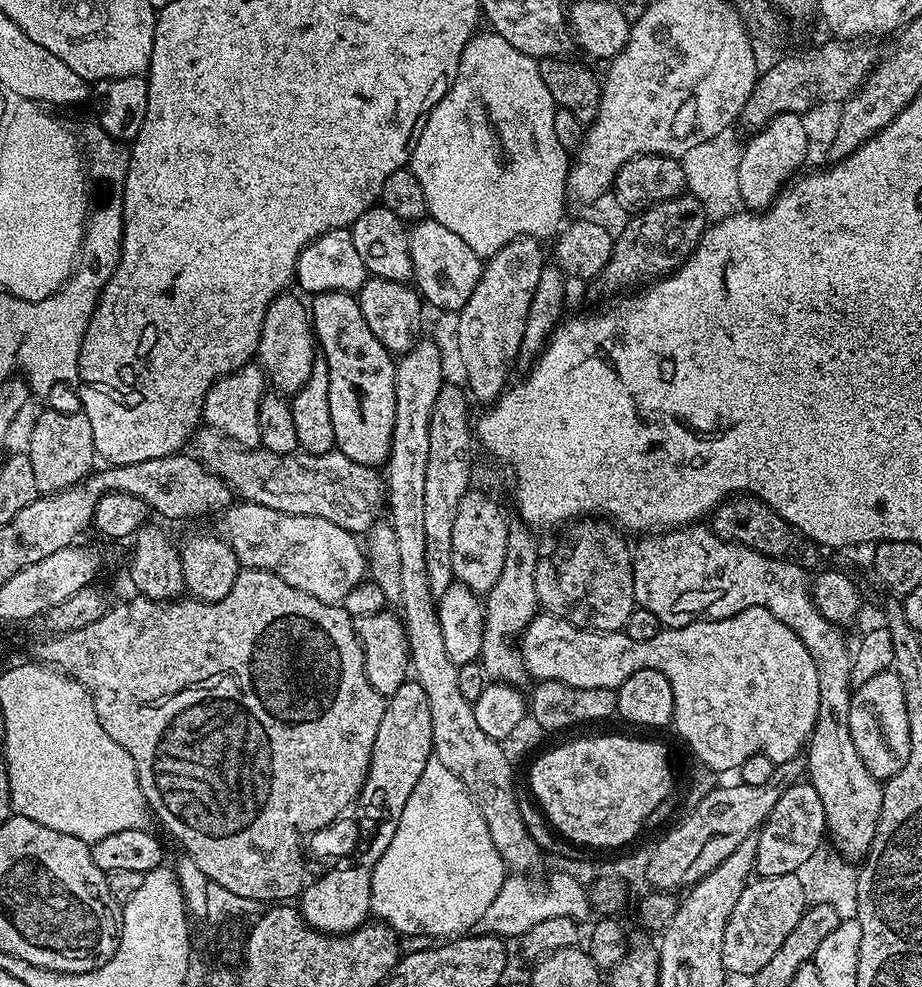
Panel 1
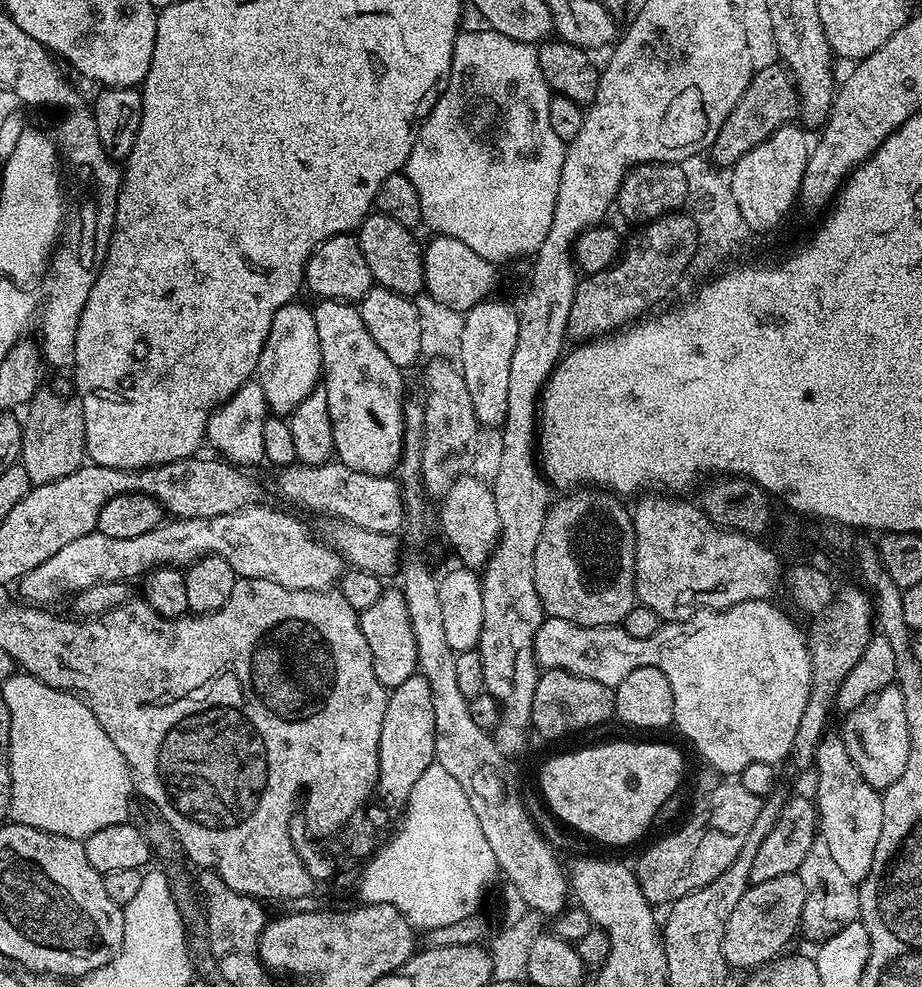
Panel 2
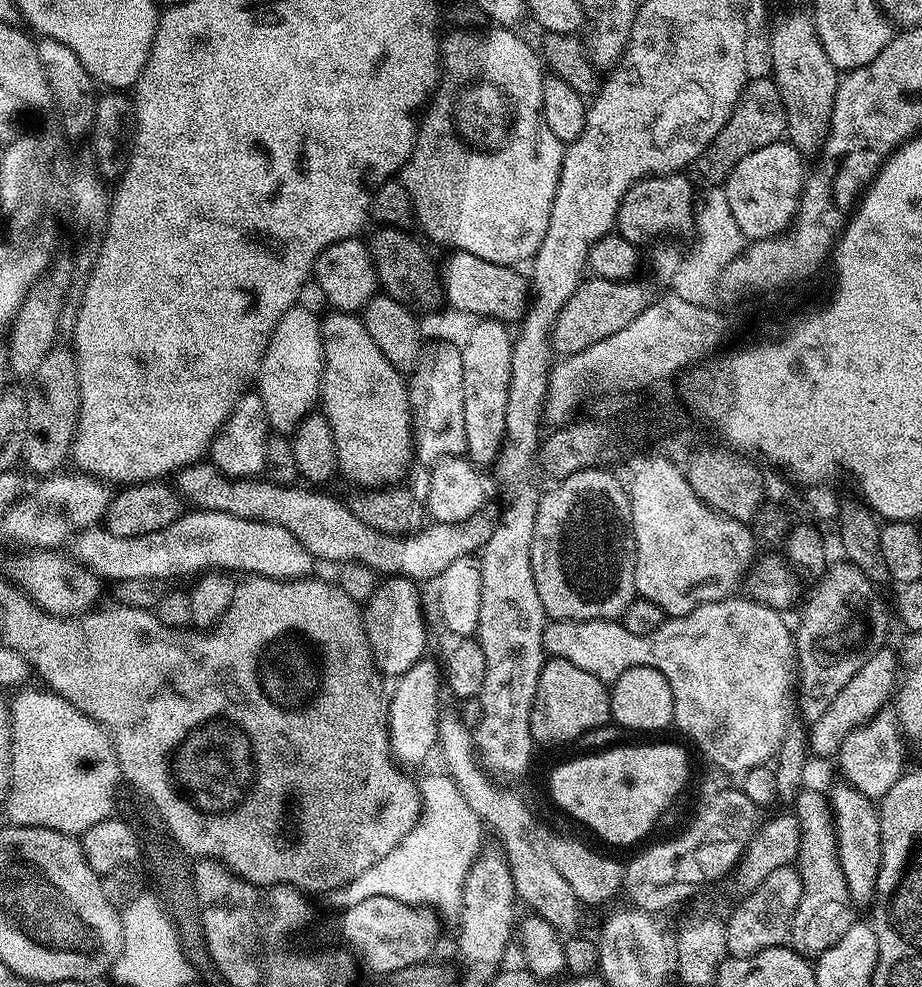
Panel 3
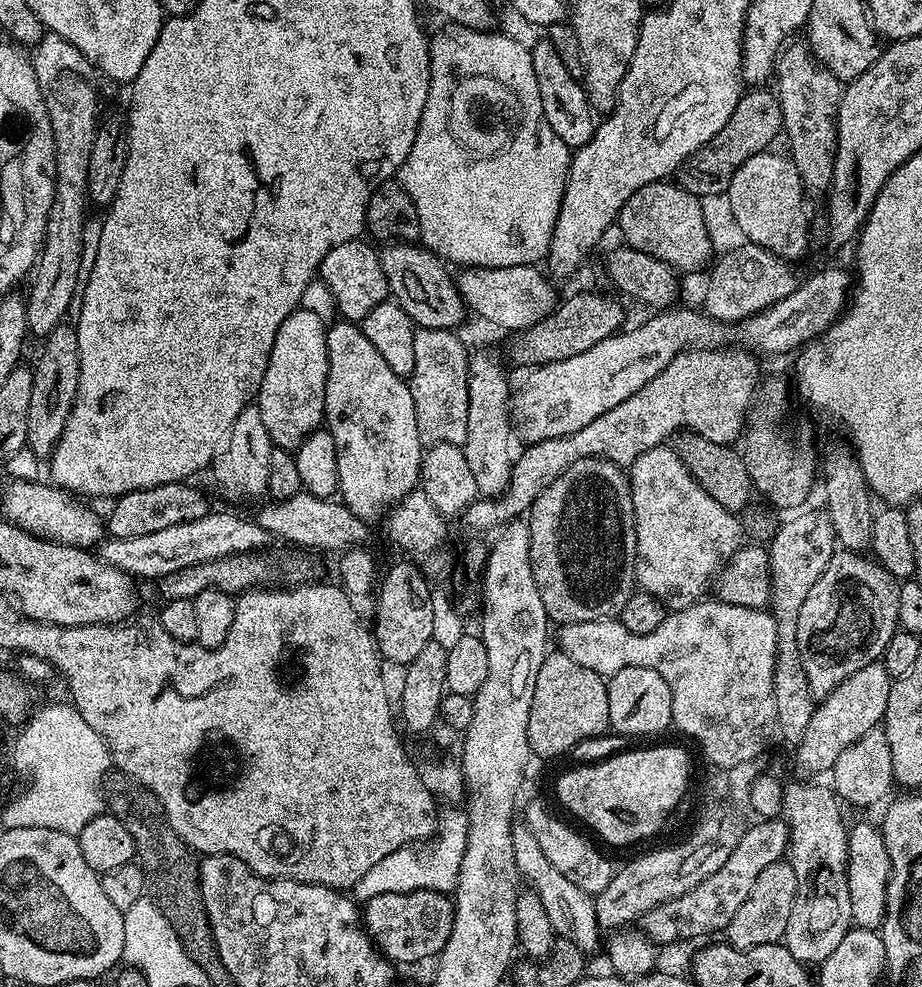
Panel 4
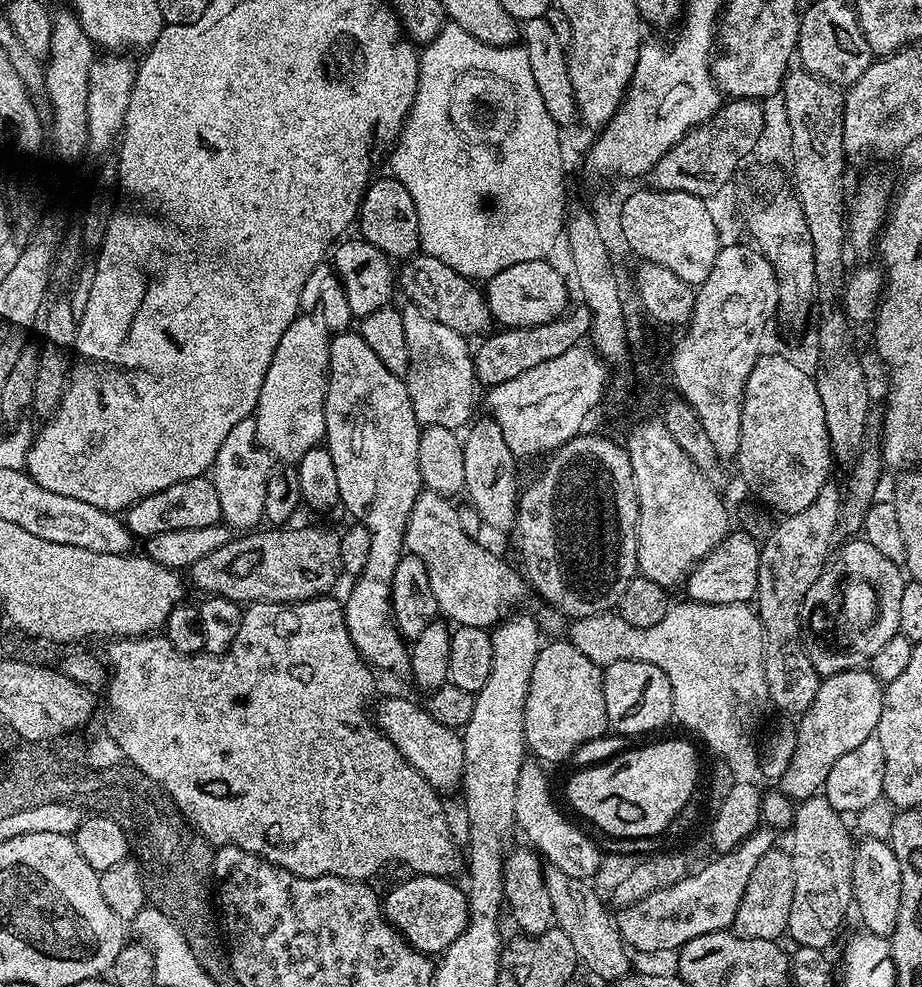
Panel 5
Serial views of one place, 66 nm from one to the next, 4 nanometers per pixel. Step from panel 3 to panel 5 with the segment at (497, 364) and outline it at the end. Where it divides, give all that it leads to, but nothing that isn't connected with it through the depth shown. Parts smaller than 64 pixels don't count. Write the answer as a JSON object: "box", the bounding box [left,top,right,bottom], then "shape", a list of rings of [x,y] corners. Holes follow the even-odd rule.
{"box":[463,419,519,531],"shape":[[[477,419],[465,433],[463,439],[463,461],[465,463],[464,486],[472,506],[478,510],[481,523],[496,530],[511,531],[515,527],[516,510],[519,507],[518,458],[508,447],[502,428],[496,420]]]}

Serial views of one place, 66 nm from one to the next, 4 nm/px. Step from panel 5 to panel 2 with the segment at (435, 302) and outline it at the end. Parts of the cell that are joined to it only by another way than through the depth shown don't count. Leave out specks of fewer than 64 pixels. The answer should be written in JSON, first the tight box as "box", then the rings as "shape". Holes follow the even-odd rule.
{"box":[358,211,425,298],"shape":[[[378,211],[368,215],[358,229],[362,258],[366,258],[366,266],[370,266],[373,281],[381,288],[415,298],[425,291],[424,258],[421,241],[412,236],[415,236],[413,229]]]}

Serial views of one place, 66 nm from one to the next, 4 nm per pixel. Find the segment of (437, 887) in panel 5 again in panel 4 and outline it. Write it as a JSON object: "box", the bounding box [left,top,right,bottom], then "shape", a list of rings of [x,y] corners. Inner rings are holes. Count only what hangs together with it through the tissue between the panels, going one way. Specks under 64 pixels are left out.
{"box":[362,890,454,964],"shape":[[[414,890],[398,894],[378,894],[370,898],[362,908],[362,923],[377,948],[393,962],[416,964],[419,960],[431,961],[450,938],[454,926],[454,900],[451,895],[434,890]]]}

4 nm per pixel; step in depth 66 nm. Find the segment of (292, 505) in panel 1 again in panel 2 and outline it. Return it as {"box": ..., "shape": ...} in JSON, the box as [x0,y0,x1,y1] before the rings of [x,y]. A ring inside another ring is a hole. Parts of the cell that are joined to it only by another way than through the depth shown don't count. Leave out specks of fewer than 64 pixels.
{"box":[276,460,404,533],"shape":[[[331,460],[318,466],[295,463],[288,465],[277,473],[276,484],[281,494],[288,500],[316,512],[328,513],[344,520],[351,527],[365,528],[368,531],[391,533],[398,522],[404,520],[404,493],[399,479],[392,476],[375,476],[362,474],[361,471],[350,470],[344,463]]]}

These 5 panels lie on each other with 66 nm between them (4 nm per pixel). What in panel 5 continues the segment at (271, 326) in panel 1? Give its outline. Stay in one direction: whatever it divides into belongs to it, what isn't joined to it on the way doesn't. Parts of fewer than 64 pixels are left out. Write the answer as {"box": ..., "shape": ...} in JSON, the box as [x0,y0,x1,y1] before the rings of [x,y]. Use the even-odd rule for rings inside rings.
{"box":[254,314,330,462],"shape":[[[301,314],[296,317],[294,322],[290,322],[290,326],[286,326],[286,334],[282,334],[282,342],[278,342],[278,350],[274,350],[274,358],[270,362],[270,370],[266,370],[266,382],[262,382],[262,394],[256,403],[256,411],[254,419],[256,421],[256,439],[264,449],[268,451],[269,456],[280,462],[299,462],[302,454],[306,454],[306,450],[321,447],[324,435],[324,399],[326,398],[326,390],[328,389],[328,341],[330,339],[330,331],[323,324],[317,315]]]}

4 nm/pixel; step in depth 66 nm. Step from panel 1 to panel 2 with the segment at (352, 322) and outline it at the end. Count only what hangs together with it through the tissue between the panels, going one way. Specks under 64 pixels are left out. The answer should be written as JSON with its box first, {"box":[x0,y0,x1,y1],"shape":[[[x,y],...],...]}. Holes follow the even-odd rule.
{"box":[312,300,405,476],"shape":[[[320,300],[312,308],[314,322],[318,326],[318,346],[324,359],[322,369],[322,386],[326,390],[326,406],[330,406],[330,422],[334,430],[334,453],[335,459],[344,463],[350,470],[361,471],[362,474],[374,474],[375,476],[392,476],[400,467],[400,455],[404,449],[404,376],[405,373],[390,358],[386,358],[386,353],[374,343],[374,338],[370,338],[370,330],[366,330],[366,322],[362,322],[362,314],[355,303],[346,300]]]}

